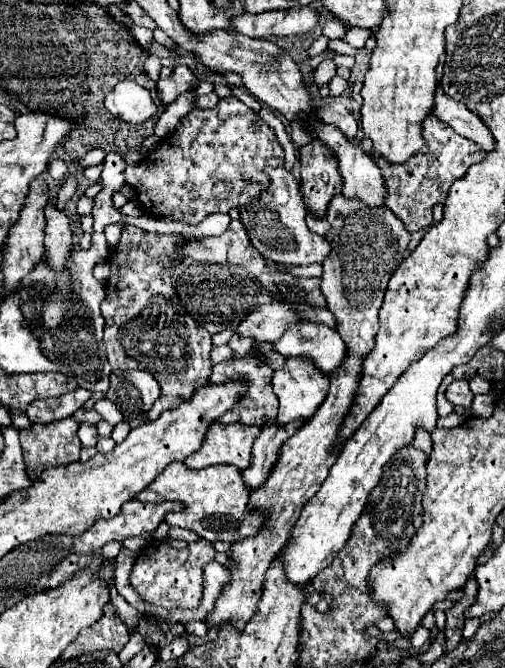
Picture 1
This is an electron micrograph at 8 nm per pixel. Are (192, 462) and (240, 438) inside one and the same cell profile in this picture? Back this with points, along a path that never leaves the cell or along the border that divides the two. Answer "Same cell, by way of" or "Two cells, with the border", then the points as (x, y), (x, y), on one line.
Same cell, by way of (233, 453)

